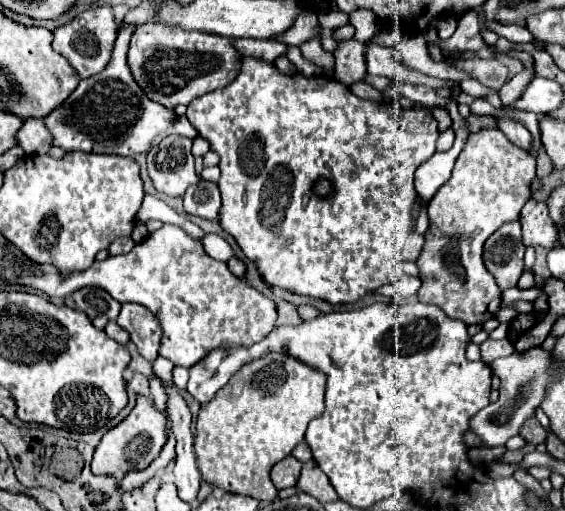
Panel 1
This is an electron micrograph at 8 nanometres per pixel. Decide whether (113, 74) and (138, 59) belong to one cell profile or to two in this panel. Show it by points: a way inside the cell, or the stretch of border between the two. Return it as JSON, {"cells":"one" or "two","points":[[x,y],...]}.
{"cells":"two","points":[[138,27],[128,45],[128,65],[131,67],[132,77],[137,81],[140,89],[152,101],[160,102],[160,105],[167,108],[175,109]]}

